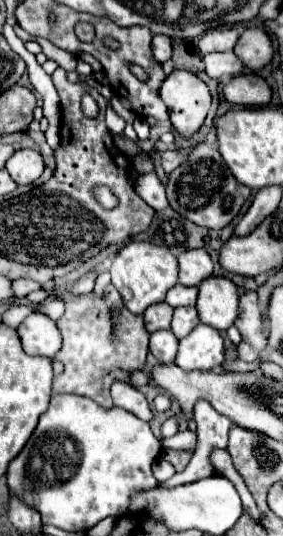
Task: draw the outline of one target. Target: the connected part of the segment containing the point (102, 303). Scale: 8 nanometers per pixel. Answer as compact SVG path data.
M108 285L102 299L92 299L84 295L76 301L66 301L66 313L58 321L64 343L62 349L52 357L64 363L64 373L54 377L54 393L74 393L94 399L102 407L110 407L110 385L112 381L130 381L134 369L142 369L148 351L148 331L144 329L144 317L132 315L128 309L116 319L116 327L110 327L110 309L120 305L122 299L118 291Z

